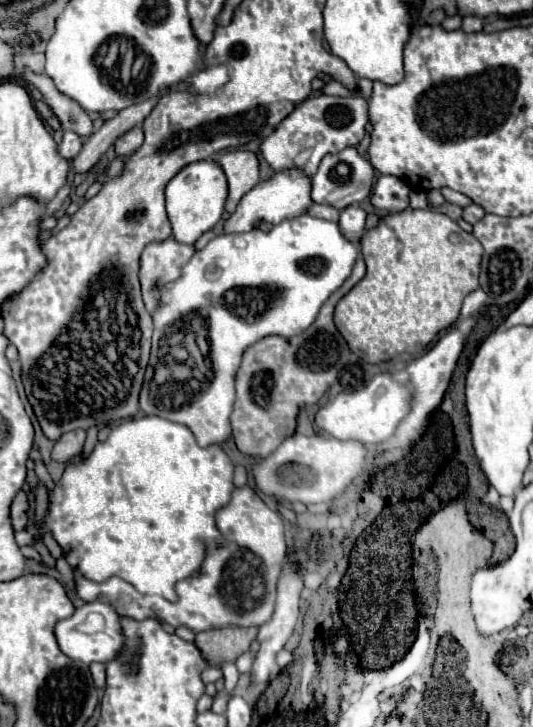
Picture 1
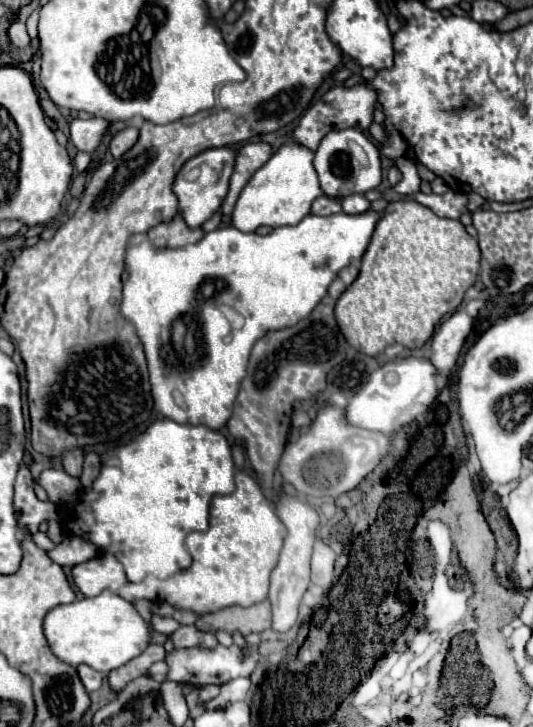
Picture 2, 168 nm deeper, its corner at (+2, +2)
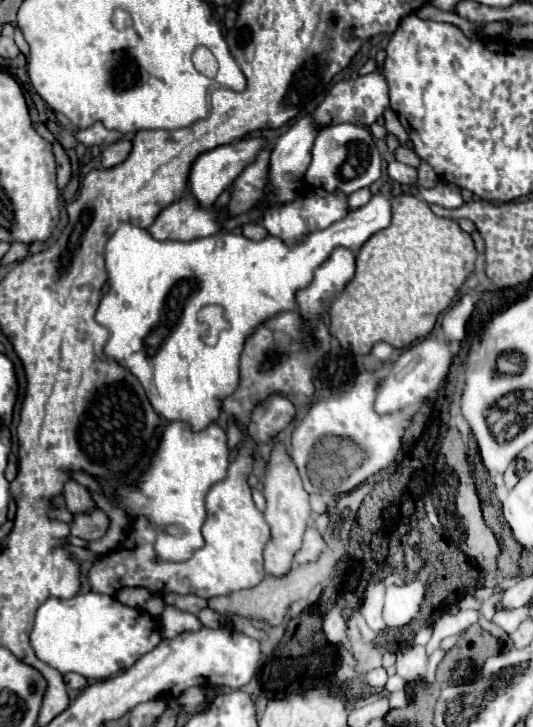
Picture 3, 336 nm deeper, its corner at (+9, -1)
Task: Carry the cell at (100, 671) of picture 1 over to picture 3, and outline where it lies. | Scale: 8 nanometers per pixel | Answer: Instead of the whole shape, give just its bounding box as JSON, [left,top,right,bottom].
[64,672,88,690]

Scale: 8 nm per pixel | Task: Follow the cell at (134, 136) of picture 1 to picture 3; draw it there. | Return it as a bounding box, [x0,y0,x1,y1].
[102,136,132,168]

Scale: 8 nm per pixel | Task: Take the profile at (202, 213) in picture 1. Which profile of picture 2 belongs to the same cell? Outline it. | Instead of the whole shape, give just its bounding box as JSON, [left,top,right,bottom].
[173,147,237,227]

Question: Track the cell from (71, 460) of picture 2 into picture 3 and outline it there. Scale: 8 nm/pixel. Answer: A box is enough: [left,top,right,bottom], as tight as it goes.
[64,480,94,512]

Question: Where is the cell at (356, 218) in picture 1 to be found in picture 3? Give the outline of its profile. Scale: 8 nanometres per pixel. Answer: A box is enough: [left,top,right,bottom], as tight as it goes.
[348,188,372,210]

